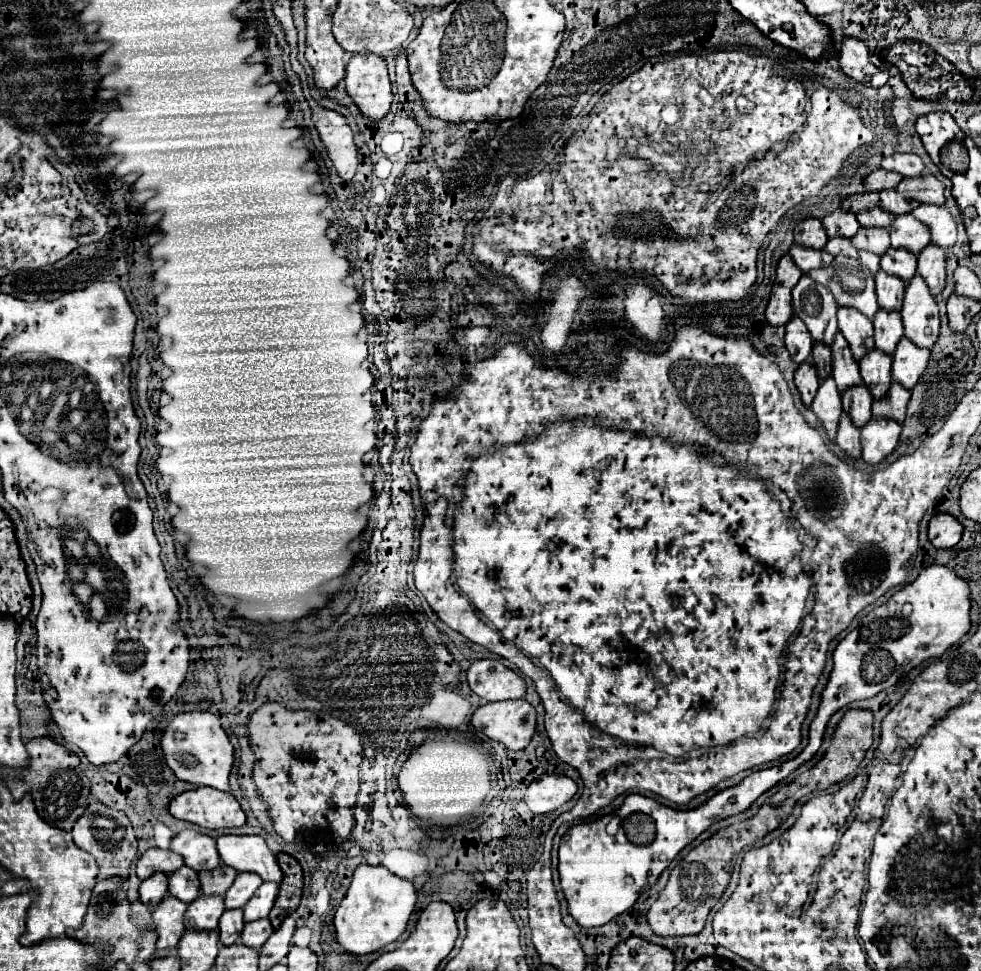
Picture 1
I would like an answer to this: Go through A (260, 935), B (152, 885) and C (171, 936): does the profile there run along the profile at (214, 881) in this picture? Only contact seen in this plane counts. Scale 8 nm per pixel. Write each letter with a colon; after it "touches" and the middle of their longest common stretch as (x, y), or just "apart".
A: apart
B: apart
C: apart

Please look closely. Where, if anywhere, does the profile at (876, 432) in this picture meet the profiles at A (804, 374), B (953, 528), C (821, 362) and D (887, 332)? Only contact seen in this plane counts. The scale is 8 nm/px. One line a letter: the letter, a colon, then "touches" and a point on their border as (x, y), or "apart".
A: apart
B: apart
C: apart
D: apart

